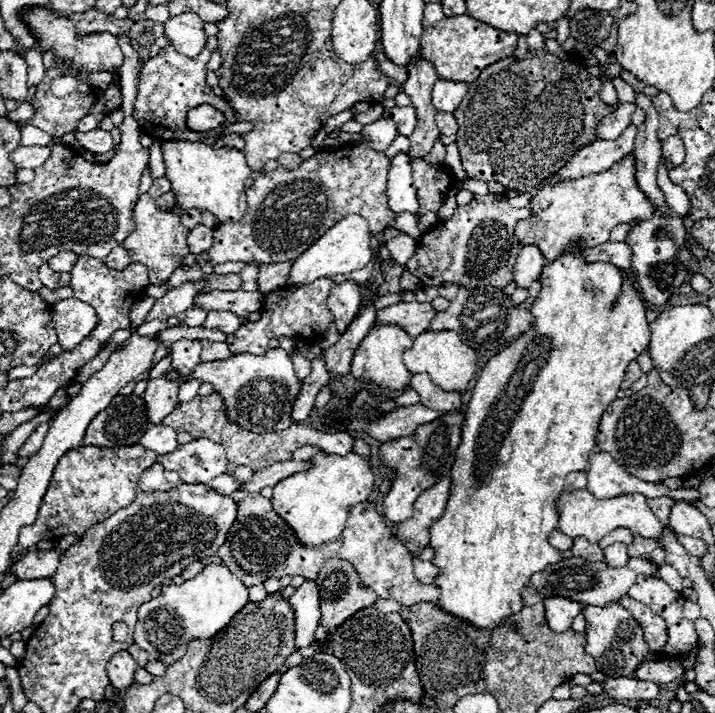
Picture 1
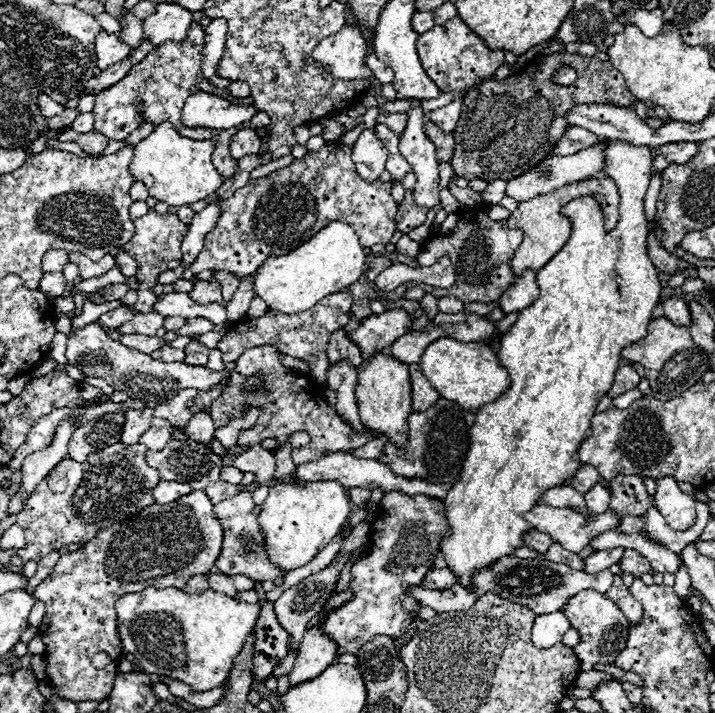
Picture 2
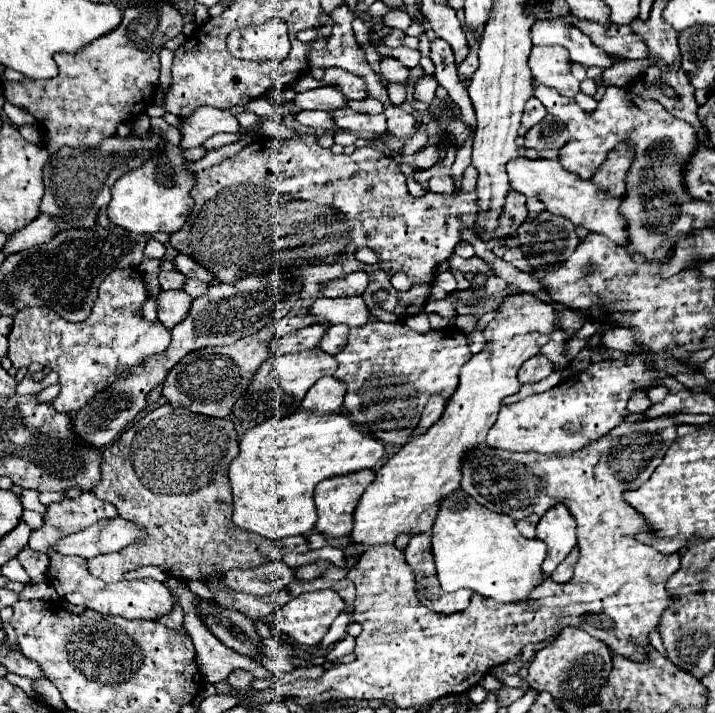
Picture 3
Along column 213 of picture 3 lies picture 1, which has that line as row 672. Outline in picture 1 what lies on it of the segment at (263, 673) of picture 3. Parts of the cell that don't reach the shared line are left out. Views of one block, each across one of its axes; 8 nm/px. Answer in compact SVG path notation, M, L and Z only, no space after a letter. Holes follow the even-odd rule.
M660 658L660 660L650 660L650 662L642 662L636 668L634 678L646 678L650 682L660 684L668 684L674 682L676 678L680 678L684 674L684 668L678 660L670 660L670 658Z

